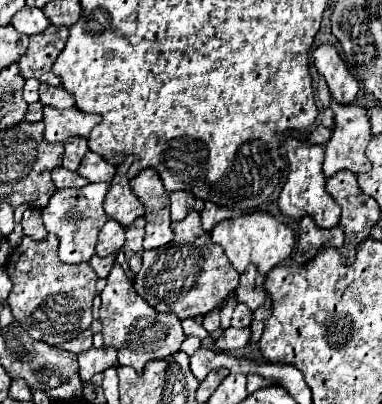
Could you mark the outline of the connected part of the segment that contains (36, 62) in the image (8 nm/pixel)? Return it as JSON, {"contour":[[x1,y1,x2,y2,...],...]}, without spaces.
{"contour":[[49,25,43,33,29,37,29,47,19,59,21,75,25,79,33,77,41,83,47,83,51,87,59,85,59,77,53,73,53,63,57,55,63,51,67,41,69,29,67,27,55,27]]}

